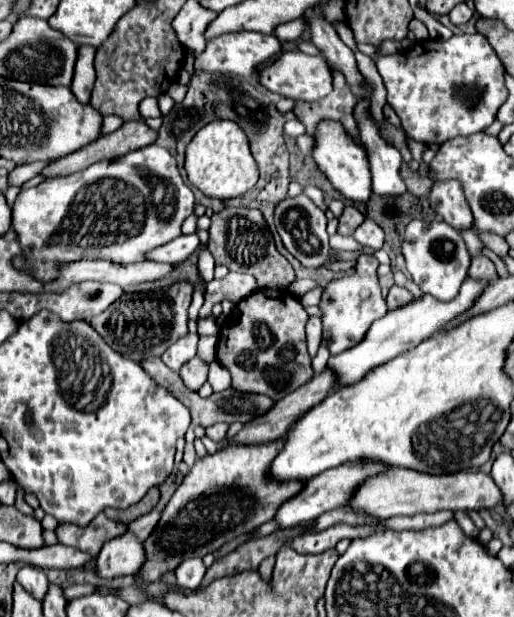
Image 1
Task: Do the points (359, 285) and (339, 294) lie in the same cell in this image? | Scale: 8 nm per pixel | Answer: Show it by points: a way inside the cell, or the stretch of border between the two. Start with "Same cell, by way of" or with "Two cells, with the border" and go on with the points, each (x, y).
Same cell, by way of (349, 286)

